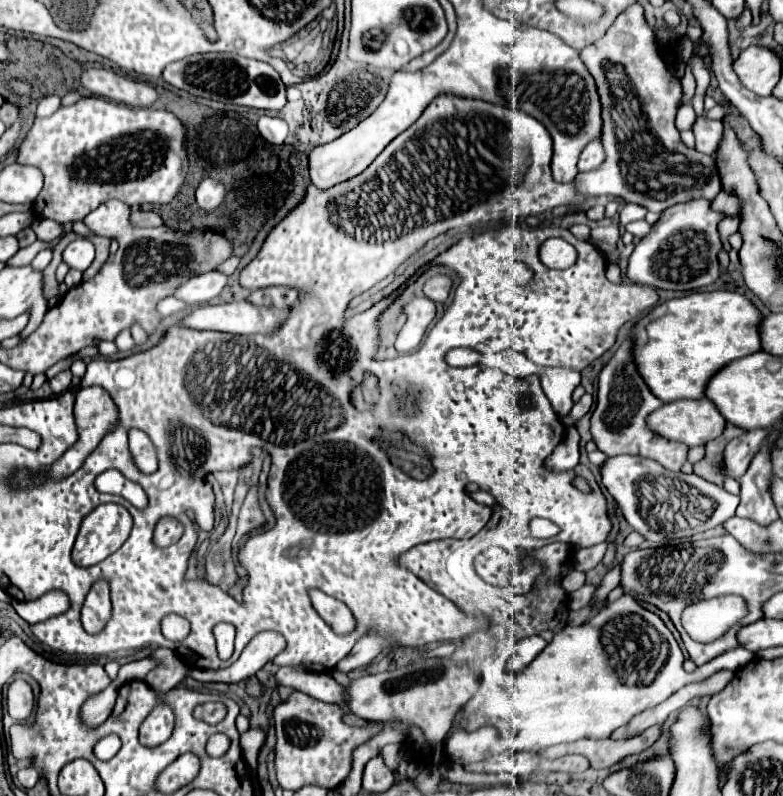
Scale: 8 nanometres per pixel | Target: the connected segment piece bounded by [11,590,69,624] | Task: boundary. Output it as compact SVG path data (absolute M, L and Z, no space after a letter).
M53 590L53 592L47 592L45 596L33 600L33 602L19 602L19 600L13 600L11 602L15 612L29 624L35 624L35 622L41 622L41 620L47 620L51 616L57 616L61 612L65 612L69 608L69 598L59 592L59 590Z

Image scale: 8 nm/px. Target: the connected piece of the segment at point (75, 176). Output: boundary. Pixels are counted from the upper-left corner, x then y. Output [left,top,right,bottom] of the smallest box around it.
[17,96,189,224]

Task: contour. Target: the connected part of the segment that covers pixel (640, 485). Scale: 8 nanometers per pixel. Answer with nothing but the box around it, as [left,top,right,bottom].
[601,454,739,542]

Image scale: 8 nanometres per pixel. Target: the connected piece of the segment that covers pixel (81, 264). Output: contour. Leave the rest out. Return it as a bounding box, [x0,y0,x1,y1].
[63,238,95,272]

